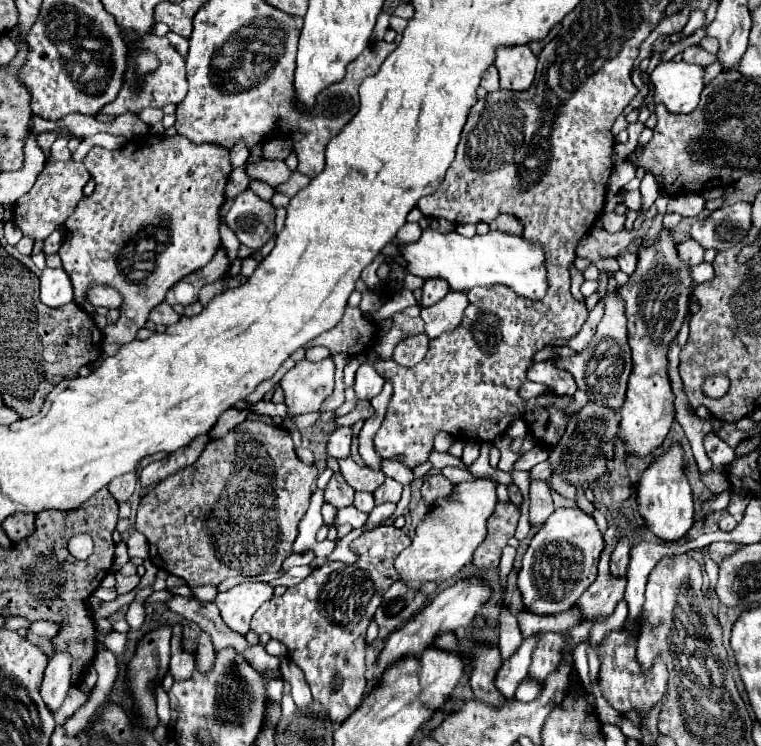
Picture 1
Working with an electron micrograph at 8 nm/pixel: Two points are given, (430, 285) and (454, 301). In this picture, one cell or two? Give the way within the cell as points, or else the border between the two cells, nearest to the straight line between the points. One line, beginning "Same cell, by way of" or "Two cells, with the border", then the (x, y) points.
Two cells, with the border (422, 309), (437, 304), (439, 300), (442, 300), (447, 295), (447, 292), (449, 292), (450, 289)

